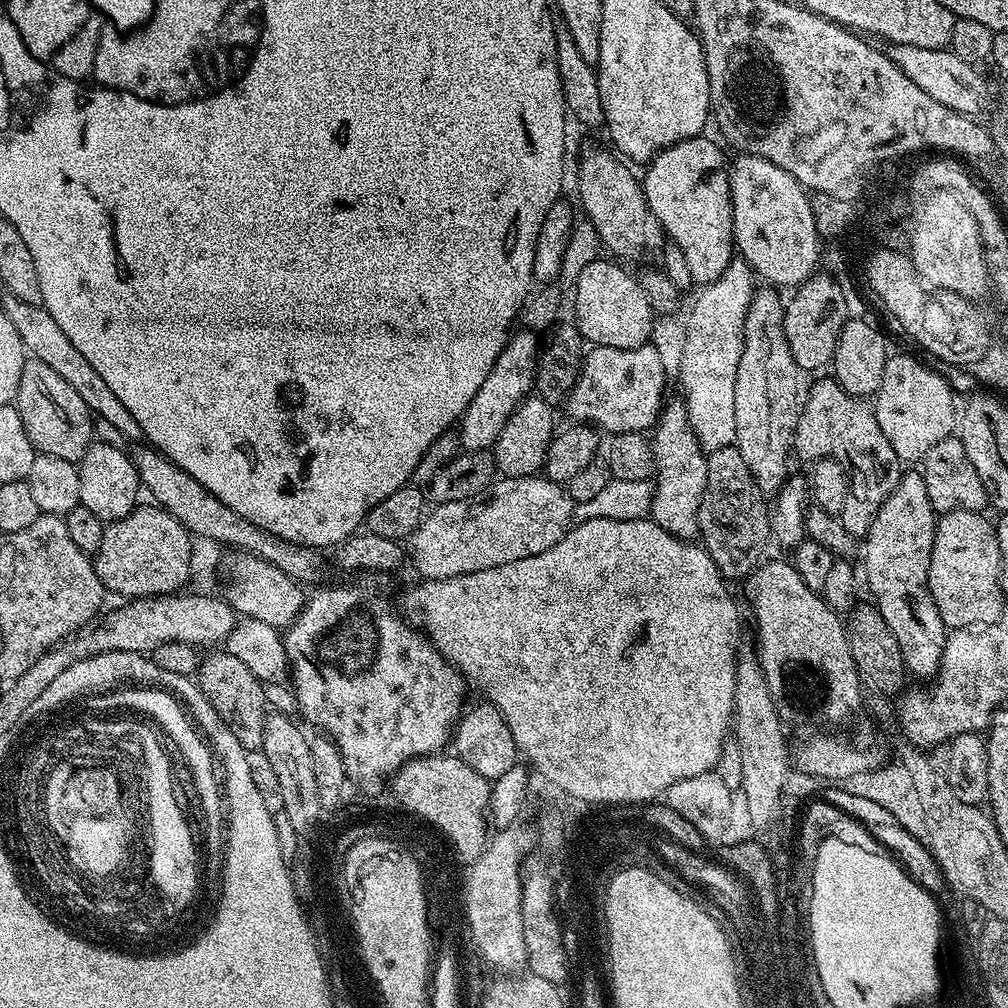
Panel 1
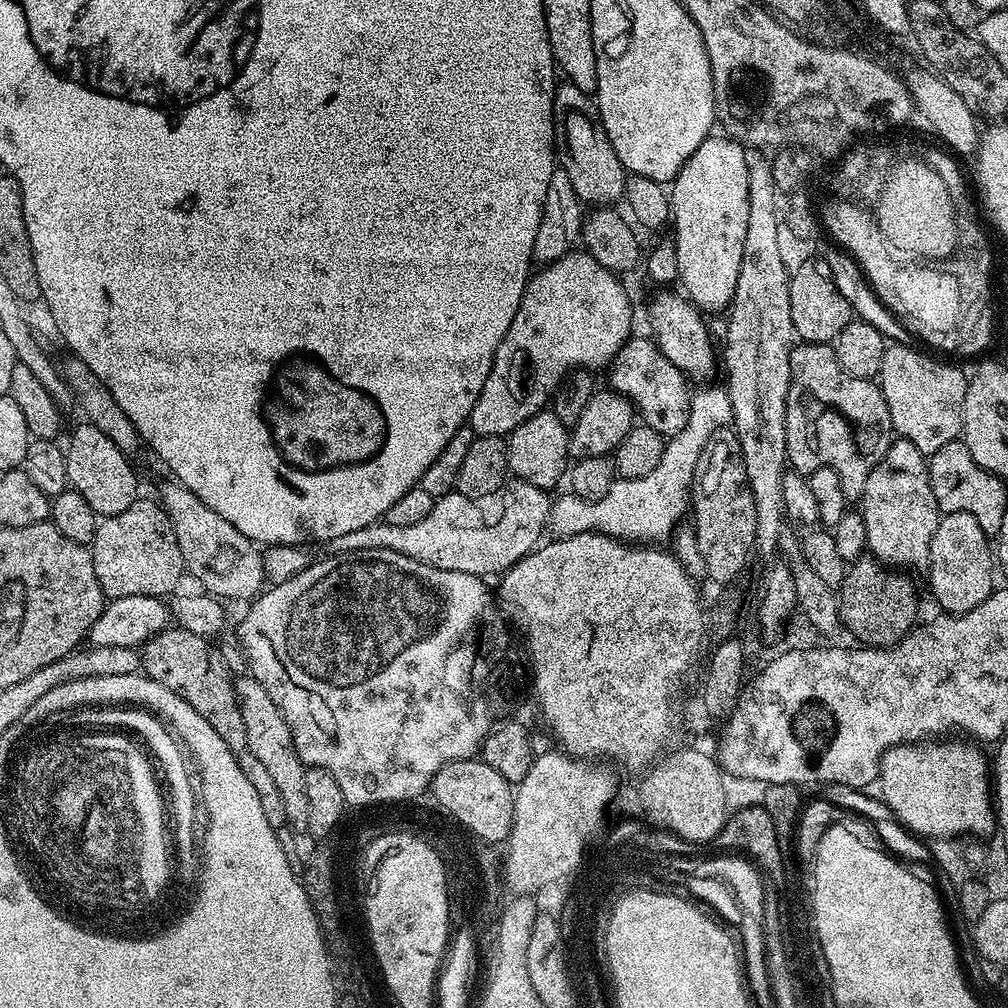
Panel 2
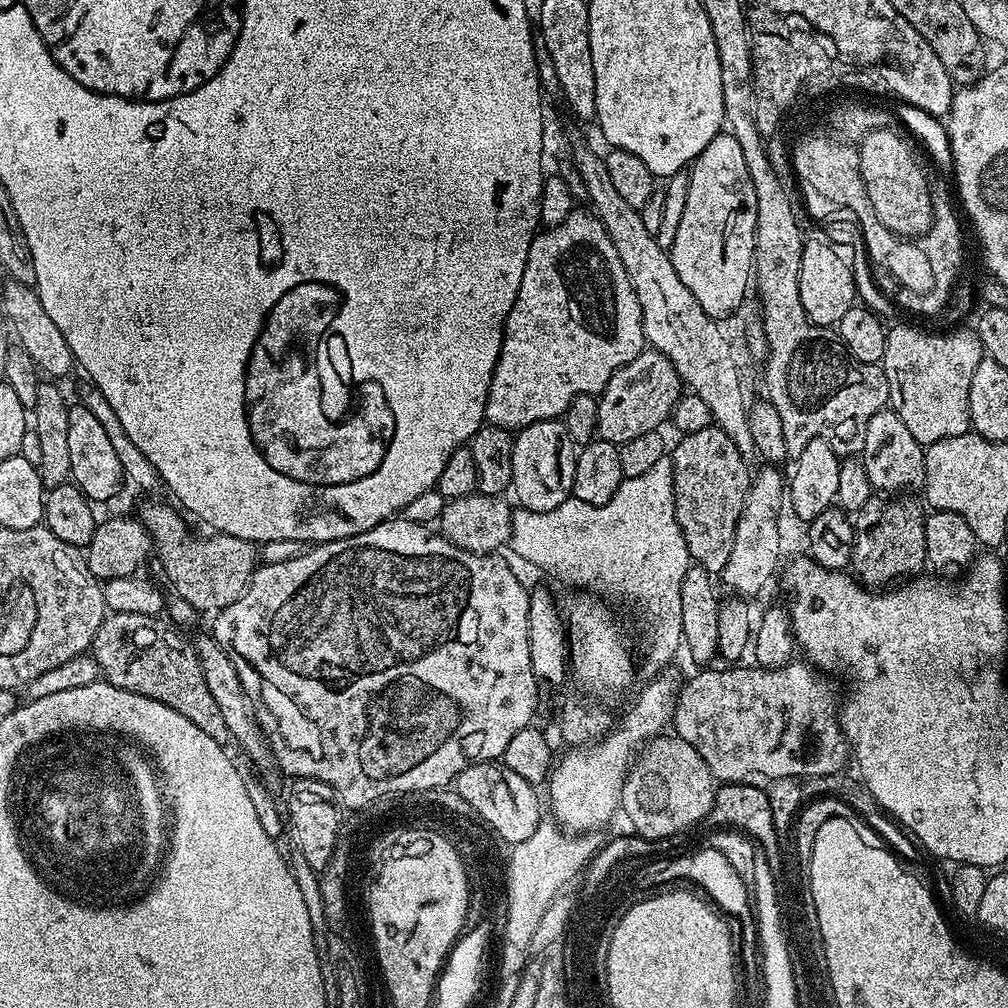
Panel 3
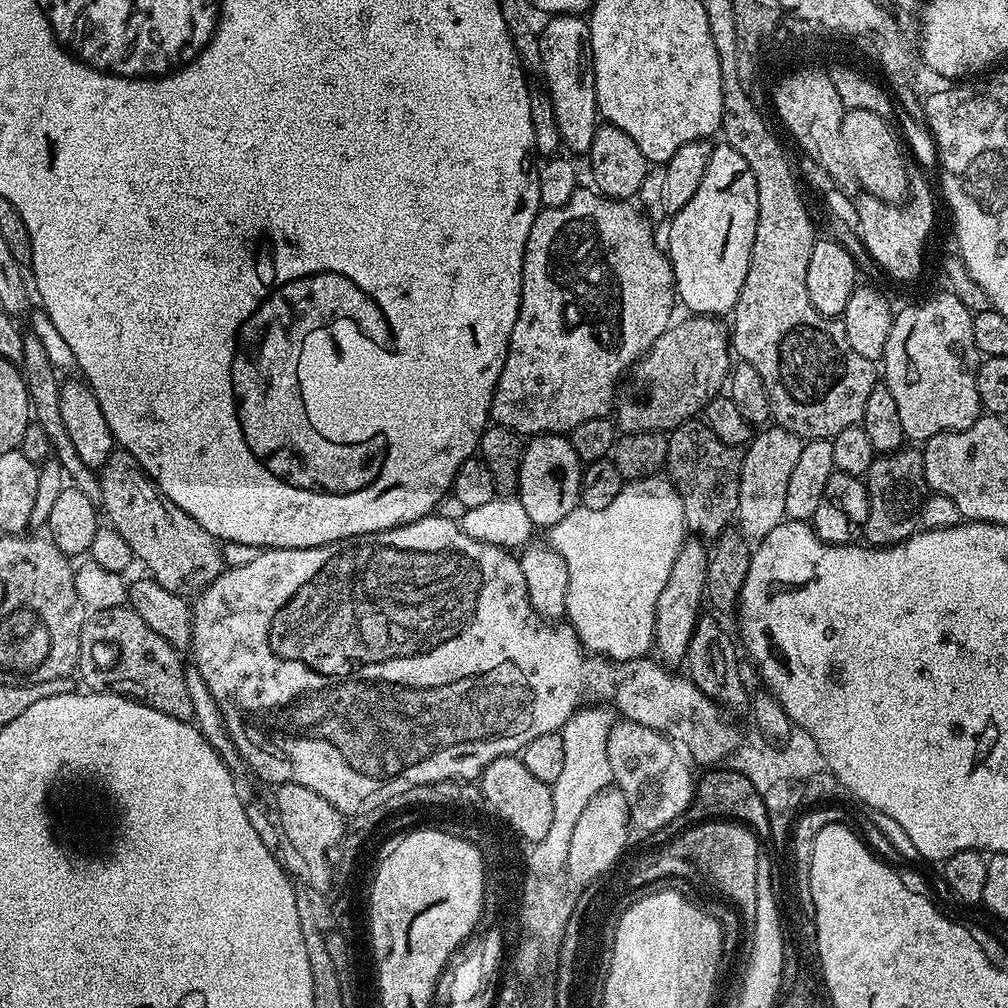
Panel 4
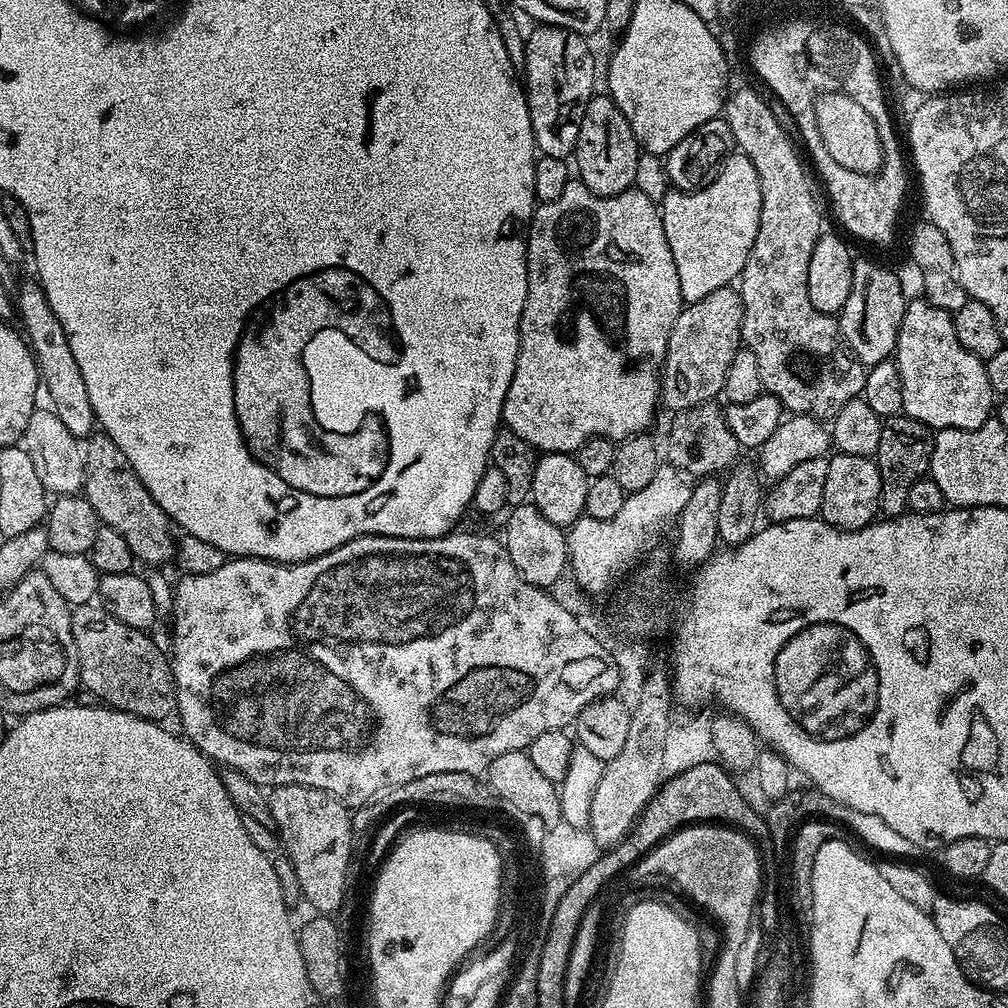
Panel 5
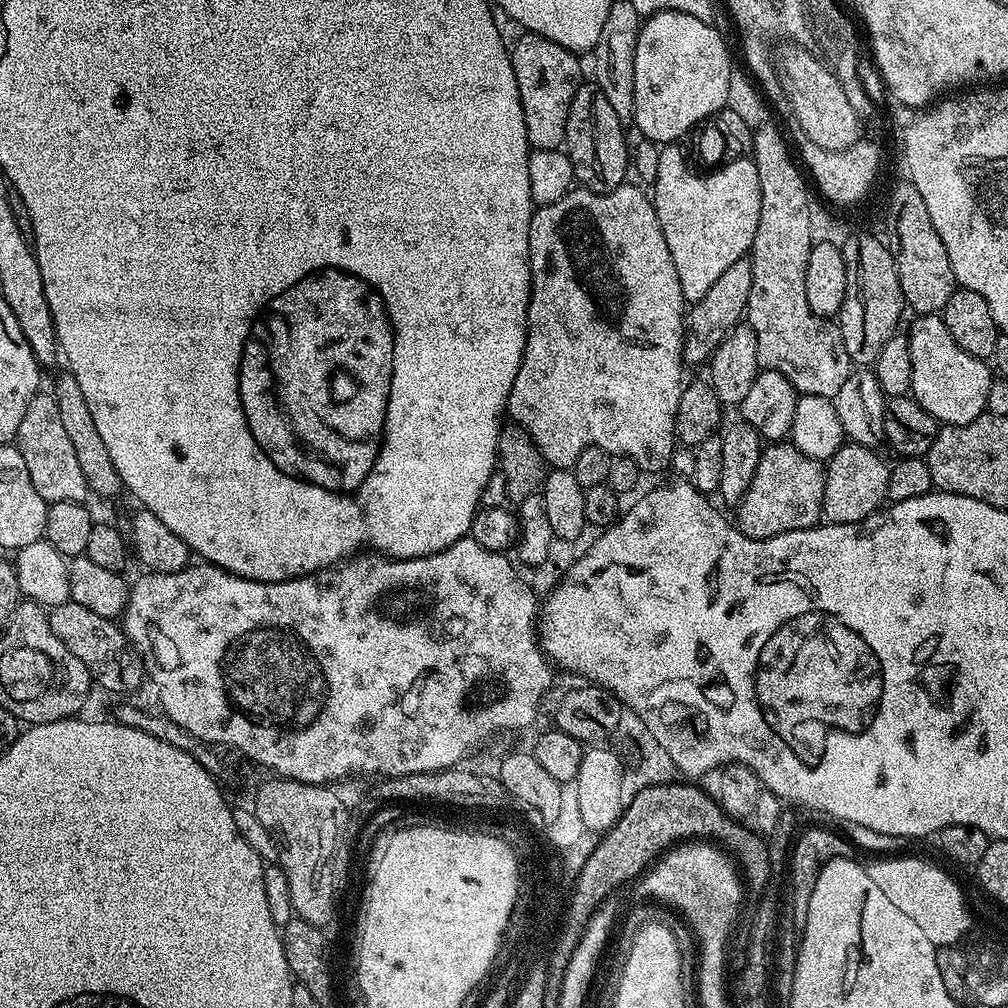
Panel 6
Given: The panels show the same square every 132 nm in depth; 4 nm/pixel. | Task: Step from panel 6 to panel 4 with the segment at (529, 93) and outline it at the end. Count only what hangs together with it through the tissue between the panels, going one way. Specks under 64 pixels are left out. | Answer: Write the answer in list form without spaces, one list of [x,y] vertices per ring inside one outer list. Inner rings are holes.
[[[556,14],[551,17],[540,35],[540,53],[544,67],[544,80],[550,90],[550,98],[554,102],[554,118],[560,131],[561,145],[572,152],[587,154],[592,148],[594,134],[598,127],[596,110],[596,87],[594,86],[594,66],[592,65],[592,44],[588,40],[590,30],[587,19],[576,14]]]

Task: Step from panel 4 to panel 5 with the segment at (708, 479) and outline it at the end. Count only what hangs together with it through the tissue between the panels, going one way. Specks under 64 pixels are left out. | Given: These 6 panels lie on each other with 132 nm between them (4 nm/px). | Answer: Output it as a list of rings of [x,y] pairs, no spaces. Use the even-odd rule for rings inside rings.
[[[716,402],[699,404],[671,417],[672,429],[668,432],[666,460],[689,477],[703,478],[727,473],[737,463],[736,455],[741,455],[740,443],[734,434],[730,434],[730,426],[726,426],[724,408],[718,405]]]

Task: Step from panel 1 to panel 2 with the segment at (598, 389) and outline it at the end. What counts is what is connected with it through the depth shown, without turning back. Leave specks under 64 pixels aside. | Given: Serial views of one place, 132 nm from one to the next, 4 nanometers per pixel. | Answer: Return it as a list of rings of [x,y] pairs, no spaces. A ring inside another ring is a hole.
[[[629,338],[620,347],[616,357],[612,359],[606,375],[608,375],[607,387],[611,391],[621,392],[638,413],[639,419],[654,430],[658,430],[660,436],[667,438],[686,430],[686,422],[690,422],[690,402],[693,394],[693,389],[688,388],[690,380],[678,366],[674,366],[674,363],[666,358],[666,355],[656,344],[655,339],[636,340],[636,338]]]

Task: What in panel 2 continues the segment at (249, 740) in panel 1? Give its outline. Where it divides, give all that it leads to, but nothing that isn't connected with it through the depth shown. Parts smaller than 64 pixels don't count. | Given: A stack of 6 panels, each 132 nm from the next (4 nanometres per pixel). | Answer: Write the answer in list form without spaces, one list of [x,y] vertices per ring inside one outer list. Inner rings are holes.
[[[169,626],[158,635],[152,636],[142,646],[142,672],[154,682],[162,682],[169,690],[174,690],[178,698],[186,698],[210,726],[226,742],[234,753],[248,751],[246,727],[242,720],[242,710],[236,697],[234,673],[228,669],[224,656],[215,648],[215,643],[179,626]]]

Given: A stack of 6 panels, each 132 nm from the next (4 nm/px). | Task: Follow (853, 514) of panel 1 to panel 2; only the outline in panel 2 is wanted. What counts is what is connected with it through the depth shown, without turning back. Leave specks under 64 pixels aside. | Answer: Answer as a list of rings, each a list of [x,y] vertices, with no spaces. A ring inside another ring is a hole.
[[[797,343],[790,354],[790,390],[786,398],[786,454],[788,463],[804,476],[819,468],[833,468],[840,476],[845,501],[859,501],[870,470],[882,462],[894,439],[892,419],[884,392],[875,379],[851,376],[838,362],[832,344]]]

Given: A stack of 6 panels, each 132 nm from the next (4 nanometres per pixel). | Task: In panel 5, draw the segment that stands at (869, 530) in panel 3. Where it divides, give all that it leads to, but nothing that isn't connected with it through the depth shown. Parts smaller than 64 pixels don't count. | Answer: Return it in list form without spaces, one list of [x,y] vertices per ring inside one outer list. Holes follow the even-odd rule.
[[[903,414],[887,417],[881,423],[880,429],[882,438],[878,438],[878,450],[874,457],[878,474],[882,478],[880,512],[885,517],[895,518],[905,515],[910,486],[914,486],[914,482],[923,480],[929,475],[934,432],[922,422]]]

